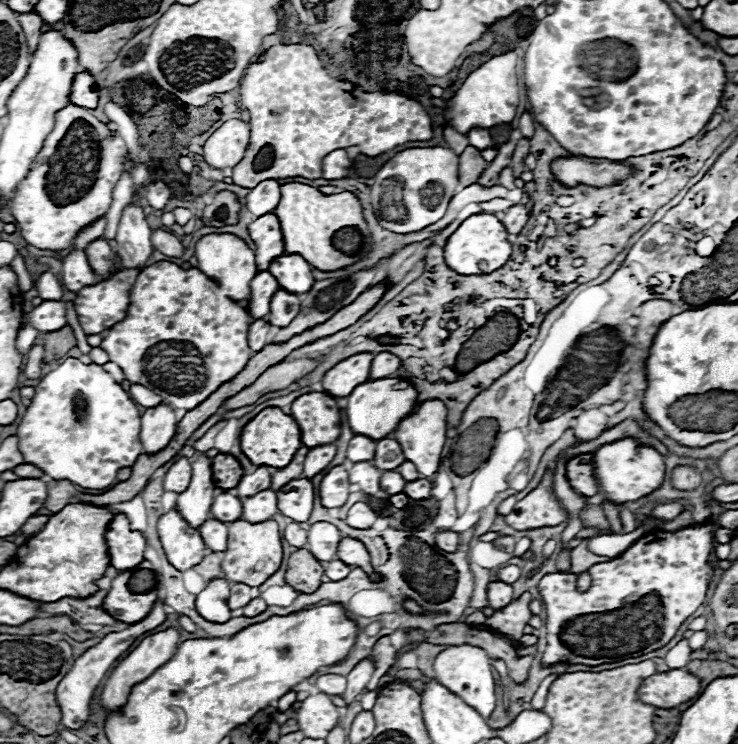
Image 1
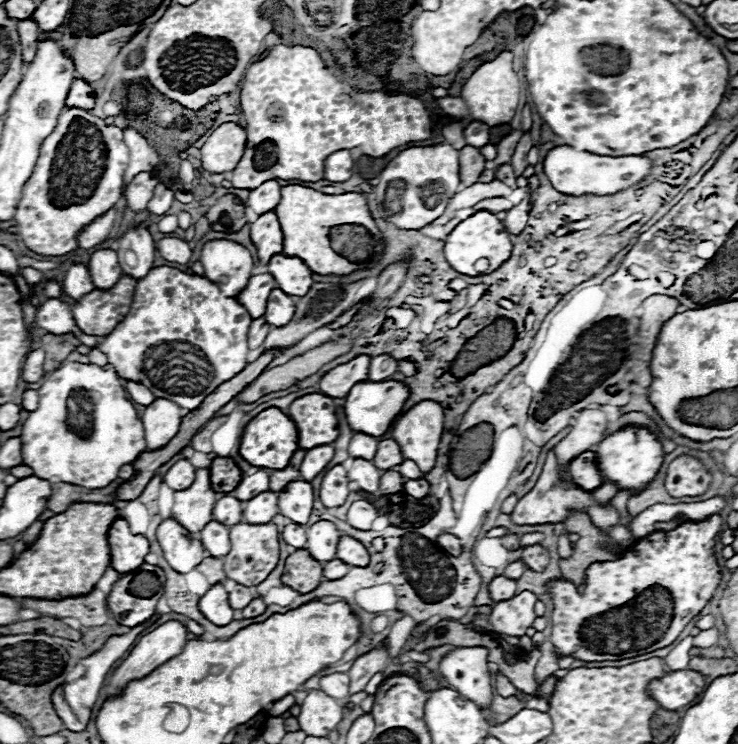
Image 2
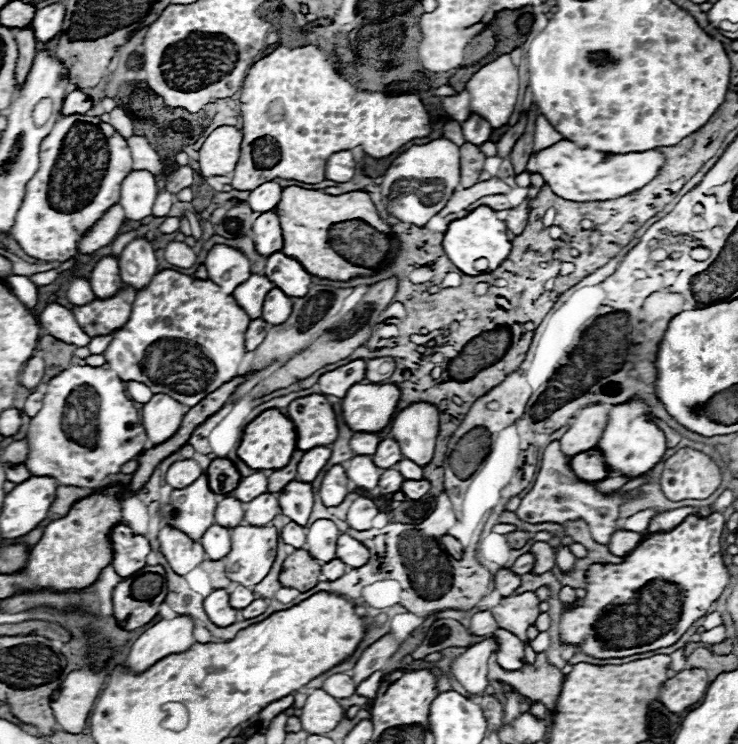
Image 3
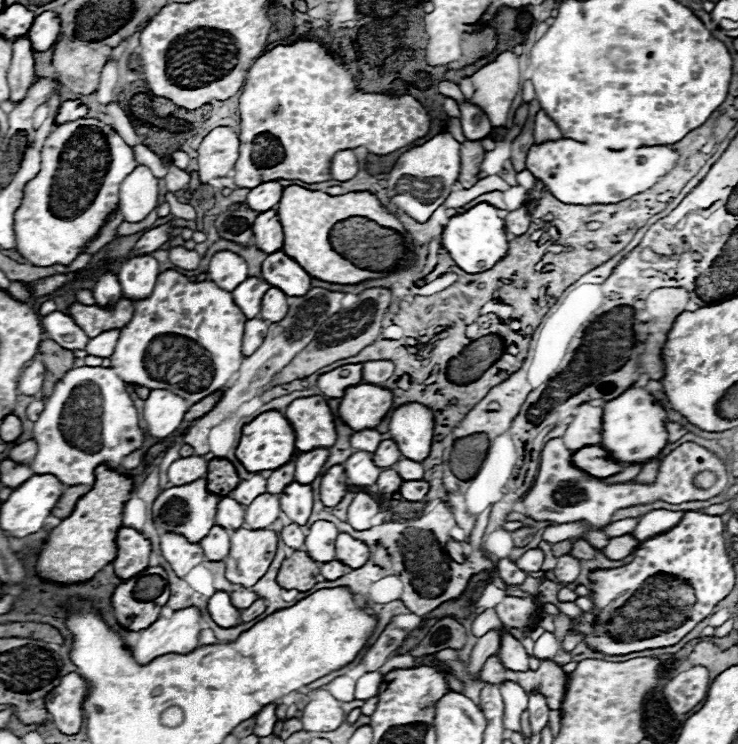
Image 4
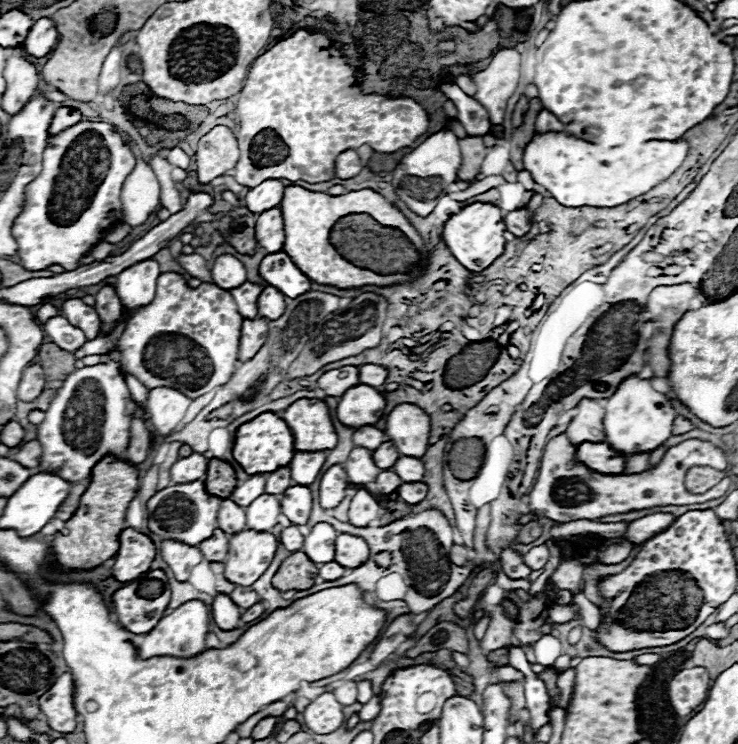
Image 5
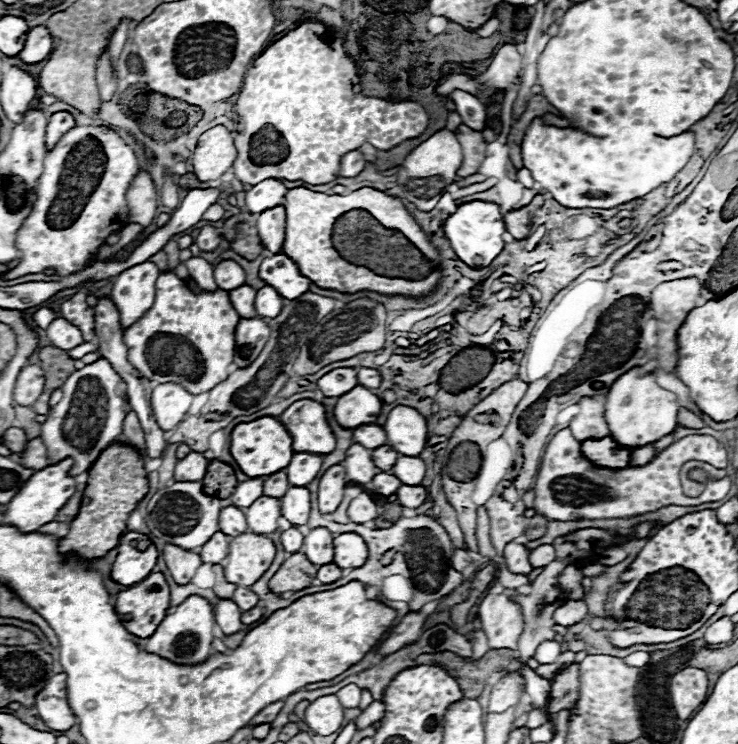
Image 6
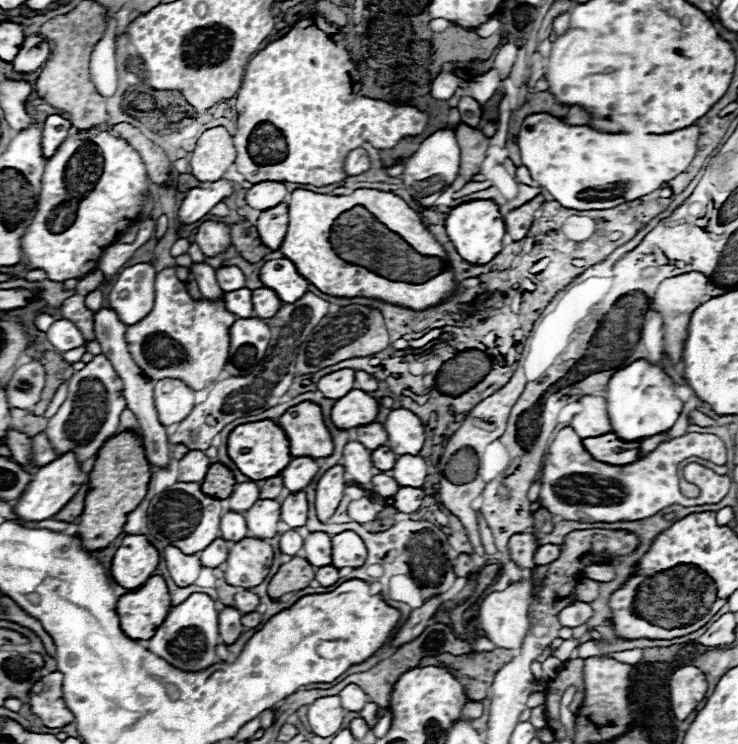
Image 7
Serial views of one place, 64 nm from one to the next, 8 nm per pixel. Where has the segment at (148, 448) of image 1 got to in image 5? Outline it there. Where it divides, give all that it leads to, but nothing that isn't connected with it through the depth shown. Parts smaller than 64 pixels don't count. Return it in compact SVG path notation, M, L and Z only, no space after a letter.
M176 388L150 390L146 408L152 420L152 426L158 430L160 436L168 436L172 430L176 430L190 402L192 400L188 396L182 396L182 392L178 392Z

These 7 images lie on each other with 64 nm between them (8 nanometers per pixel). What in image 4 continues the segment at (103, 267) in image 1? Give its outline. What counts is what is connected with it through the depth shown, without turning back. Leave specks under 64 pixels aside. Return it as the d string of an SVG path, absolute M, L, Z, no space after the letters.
M112 270L98 276L96 288L94 288L94 298L100 308L112 308L122 298L122 288Z

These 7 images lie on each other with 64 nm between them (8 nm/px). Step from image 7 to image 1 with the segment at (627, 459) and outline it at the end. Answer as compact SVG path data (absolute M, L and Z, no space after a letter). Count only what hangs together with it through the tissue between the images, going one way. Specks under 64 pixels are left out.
M580 454L566 464L568 480L574 490L578 490L584 496L594 496L598 492L598 482L594 480L594 456L592 454Z

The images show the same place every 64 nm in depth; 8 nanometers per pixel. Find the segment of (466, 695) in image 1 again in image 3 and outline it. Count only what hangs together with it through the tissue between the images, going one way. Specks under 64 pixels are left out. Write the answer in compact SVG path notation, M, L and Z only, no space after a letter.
M488 636L482 642L470 646L462 656L458 656L450 668L452 676L472 694L482 694L484 688L490 684L486 680L488 672L488 656L498 650L496 638Z

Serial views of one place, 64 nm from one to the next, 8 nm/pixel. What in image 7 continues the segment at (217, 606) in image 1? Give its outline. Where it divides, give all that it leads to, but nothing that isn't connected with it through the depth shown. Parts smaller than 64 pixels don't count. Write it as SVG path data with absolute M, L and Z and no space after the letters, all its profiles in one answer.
M222 608L220 620L218 620L218 630L220 630L220 638L226 646L234 644L234 640L238 640L238 636L242 634L244 626L242 626L240 618L242 616L236 608Z

